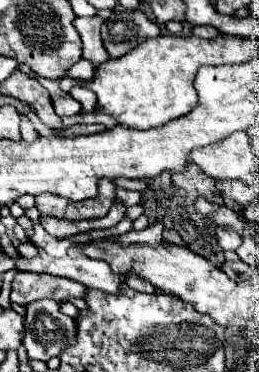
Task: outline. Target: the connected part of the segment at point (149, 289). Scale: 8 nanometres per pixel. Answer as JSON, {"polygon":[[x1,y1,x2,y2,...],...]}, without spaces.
{"polygon":[[128,277,126,285,130,289,134,289,134,291,138,291,138,293,154,293,156,291,154,285,148,281,144,281,144,279,140,279,140,277]]}

